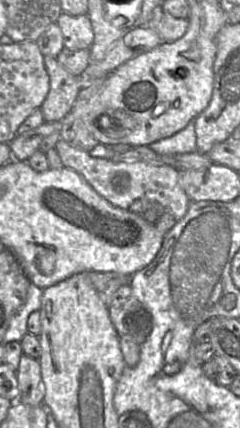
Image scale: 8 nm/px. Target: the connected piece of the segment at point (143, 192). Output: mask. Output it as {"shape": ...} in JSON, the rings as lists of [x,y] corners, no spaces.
{"shape":[[[59,139],[55,149],[65,168],[77,172],[101,197],[113,206],[128,209],[136,199],[146,199],[161,204],[176,221],[187,212],[190,199],[179,184],[178,171],[168,165],[154,165],[142,161],[113,162],[96,158]]]}

